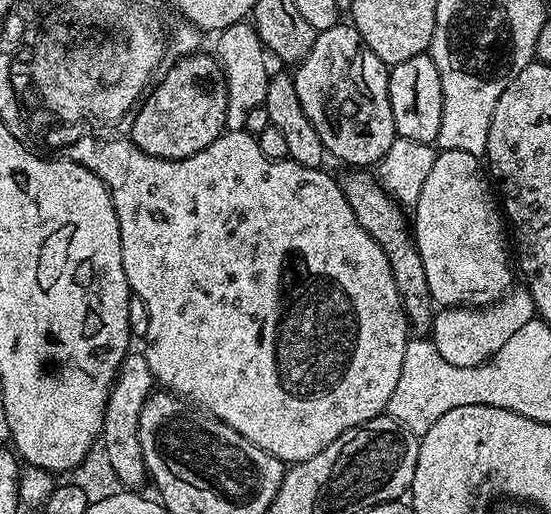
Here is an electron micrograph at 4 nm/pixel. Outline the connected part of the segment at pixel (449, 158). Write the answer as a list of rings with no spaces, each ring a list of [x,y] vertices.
[[[437,151],[435,165],[431,165],[427,181],[423,181],[419,201],[411,211],[411,230],[419,257],[423,257],[423,273],[427,273],[429,298],[438,308],[488,307],[508,295],[514,286],[515,267],[511,262],[507,223],[498,196],[491,186],[490,176],[478,156],[462,151]]]

